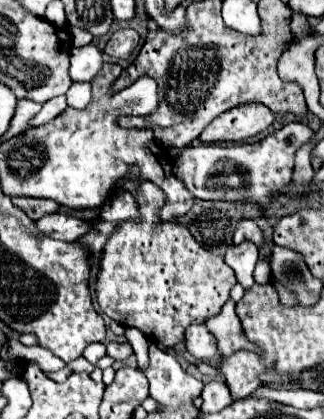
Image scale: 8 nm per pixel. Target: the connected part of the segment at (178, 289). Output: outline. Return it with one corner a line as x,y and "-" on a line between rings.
142,182
134,198
142,214
142,222
120,222
118,230
106,242
96,282
96,300
100,310
118,324
140,330
148,340
164,348
174,348
176,344
184,342
184,330
190,324
206,322
208,316
216,316
222,310
222,304
226,304
230,290
236,284
236,276
234,270
224,262
224,258
204,250
186,226
180,226
178,222
162,224
158,220
158,212
164,204
164,194
152,182

